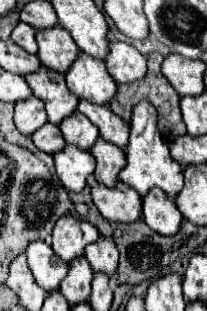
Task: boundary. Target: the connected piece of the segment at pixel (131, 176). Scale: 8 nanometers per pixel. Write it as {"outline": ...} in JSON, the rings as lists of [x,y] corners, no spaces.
{"outline":[[[141,101],[133,109],[131,137],[129,137],[125,155],[127,155],[127,167],[119,173],[119,179],[125,185],[133,187],[141,197],[145,197],[145,193],[149,193],[149,189],[153,189],[153,187],[163,189],[171,199],[177,197],[177,193],[181,191],[181,185],[183,185],[183,167],[177,161],[173,161],[169,147],[157,129],[157,111],[147,101]]]}

